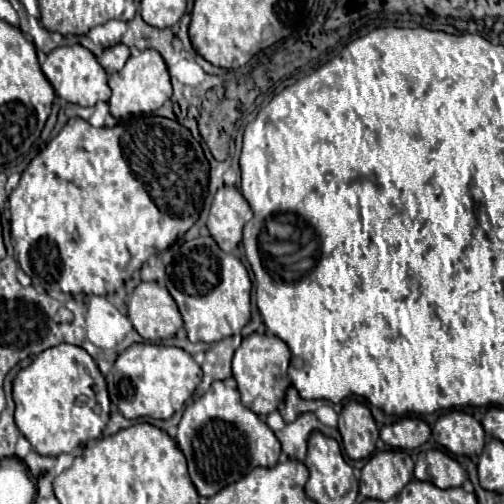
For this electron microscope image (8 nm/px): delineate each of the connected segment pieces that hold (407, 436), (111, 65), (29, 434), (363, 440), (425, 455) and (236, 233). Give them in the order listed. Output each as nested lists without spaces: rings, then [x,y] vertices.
[[[401,418],[393,424],[383,426],[381,434],[385,444],[401,450],[413,450],[429,440],[431,430],[421,418]]]
[[[119,42],[119,44],[103,50],[103,54],[99,56],[99,64],[105,68],[107,74],[113,74],[125,66],[127,58],[129,58],[129,48]]]
[[[57,344],[43,350],[27,368],[21,368],[13,380],[13,400],[15,400],[15,424],[23,436],[31,442],[33,450],[41,456],[59,456],[63,452],[73,454],[79,446],[89,440],[101,438],[103,428],[109,422],[109,398],[105,398],[107,382],[101,376],[95,360],[81,348],[73,344]]]
[[[353,400],[341,410],[339,432],[343,436],[343,448],[349,458],[369,458],[375,452],[379,430],[371,410],[365,404]]]
[[[425,450],[419,452],[415,462],[415,478],[433,482],[439,488],[455,488],[467,480],[467,472],[447,452]]]
[[[223,186],[213,198],[207,228],[215,242],[225,252],[233,252],[241,242],[243,226],[253,218],[253,212],[235,186]]]

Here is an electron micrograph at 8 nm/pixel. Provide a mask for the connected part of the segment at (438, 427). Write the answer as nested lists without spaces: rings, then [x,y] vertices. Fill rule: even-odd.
[[[451,410],[439,416],[439,420],[433,426],[433,438],[457,456],[481,454],[485,446],[483,426],[471,414],[465,414],[461,410]]]

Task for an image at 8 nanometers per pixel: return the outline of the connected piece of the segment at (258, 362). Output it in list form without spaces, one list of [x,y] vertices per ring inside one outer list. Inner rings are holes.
[[[251,334],[243,338],[241,346],[233,356],[233,378],[237,380],[237,388],[241,394],[241,402],[245,408],[253,410],[259,416],[267,416],[277,410],[283,402],[290,380],[287,375],[291,352],[283,340],[273,334]]]

